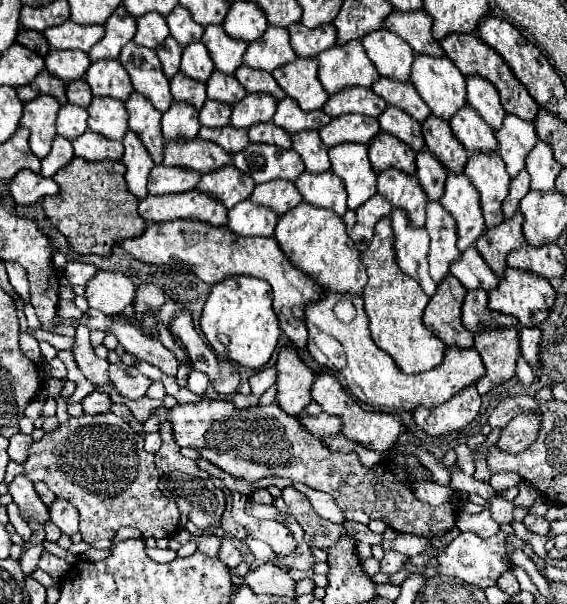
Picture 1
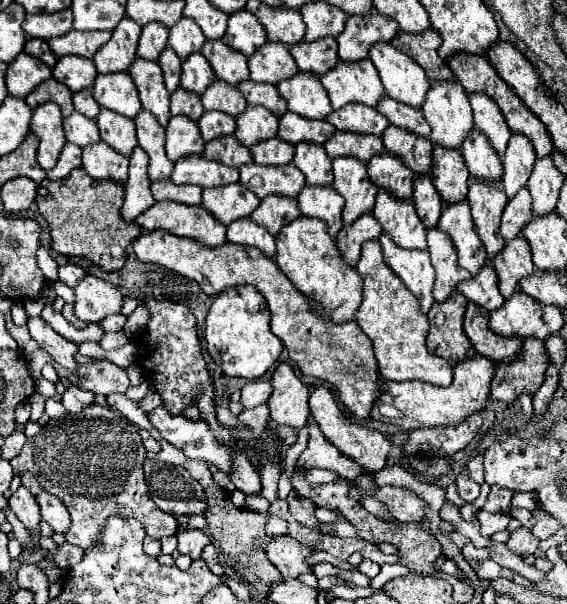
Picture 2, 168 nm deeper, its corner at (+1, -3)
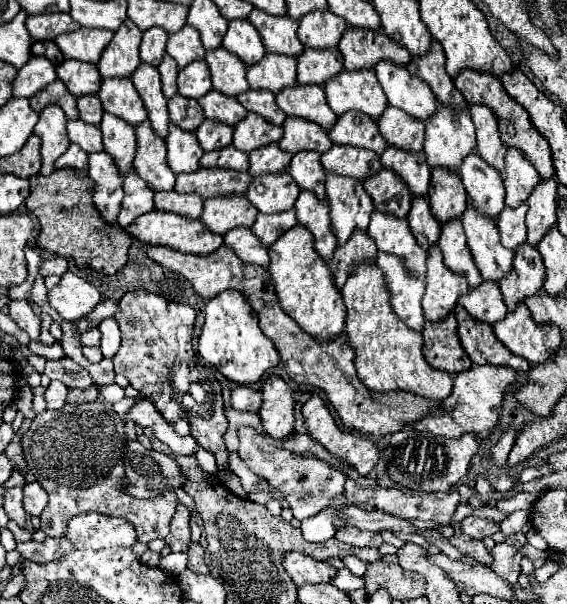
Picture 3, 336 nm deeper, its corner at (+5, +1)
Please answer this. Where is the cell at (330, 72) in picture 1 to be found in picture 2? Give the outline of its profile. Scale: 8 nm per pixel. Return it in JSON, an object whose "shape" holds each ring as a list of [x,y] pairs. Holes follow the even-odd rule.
{"shape":[[[368,58],[352,64],[338,62],[334,70],[328,70],[320,76],[320,82],[326,88],[334,110],[342,108],[348,102],[376,106],[384,94],[384,86],[378,78],[378,72]]]}

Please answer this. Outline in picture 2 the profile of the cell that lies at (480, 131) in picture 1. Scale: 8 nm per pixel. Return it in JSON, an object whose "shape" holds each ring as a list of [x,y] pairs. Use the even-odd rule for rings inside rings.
{"shape":[[[470,130],[470,134],[464,138],[460,152],[464,156],[466,168],[470,176],[482,178],[482,180],[500,180],[502,176],[502,164],[498,152],[490,146],[488,138],[480,130]]]}

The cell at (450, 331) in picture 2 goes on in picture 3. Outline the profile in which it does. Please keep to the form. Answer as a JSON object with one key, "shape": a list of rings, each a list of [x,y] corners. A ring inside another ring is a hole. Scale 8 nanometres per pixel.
{"shape":[[[450,314],[442,322],[426,322],[422,332],[424,348],[422,354],[434,370],[444,370],[450,374],[458,374],[472,366],[466,350],[462,350],[458,332],[456,332],[456,318]]]}

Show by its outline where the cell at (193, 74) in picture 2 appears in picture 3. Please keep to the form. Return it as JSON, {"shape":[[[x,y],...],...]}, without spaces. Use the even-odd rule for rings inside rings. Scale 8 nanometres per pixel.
{"shape":[[[192,62],[178,72],[178,94],[186,98],[202,98],[212,90],[210,70],[206,62]]]}

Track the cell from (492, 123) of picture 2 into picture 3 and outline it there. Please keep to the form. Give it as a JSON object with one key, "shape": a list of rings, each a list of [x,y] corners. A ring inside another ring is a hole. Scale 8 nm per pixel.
{"shape":[[[480,104],[470,106],[470,116],[476,126],[476,138],[478,138],[476,152],[480,154],[480,158],[484,162],[488,162],[490,166],[494,166],[496,170],[502,172],[506,146],[502,144],[502,140],[498,136],[498,124],[496,124],[492,110],[488,106],[480,106]]]}

